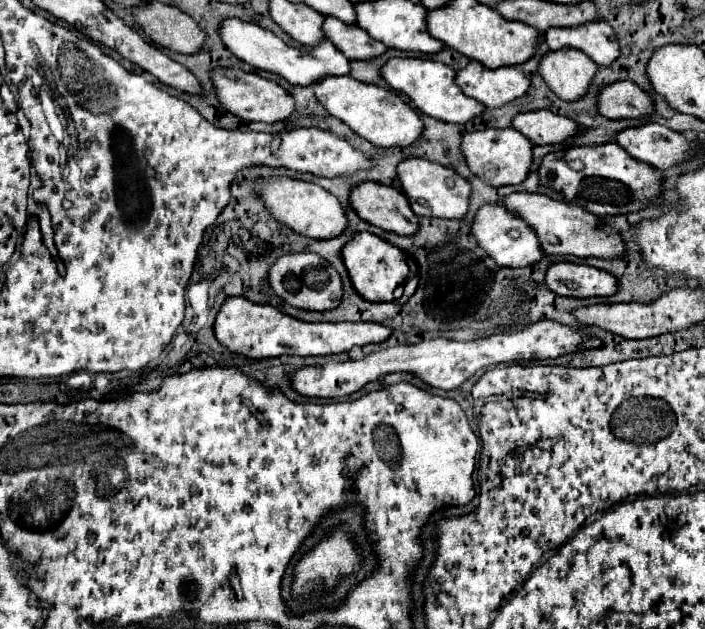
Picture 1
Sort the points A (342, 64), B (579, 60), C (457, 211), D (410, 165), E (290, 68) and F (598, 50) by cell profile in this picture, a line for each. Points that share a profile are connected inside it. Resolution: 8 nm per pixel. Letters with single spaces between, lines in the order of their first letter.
A E
B
C D
F

